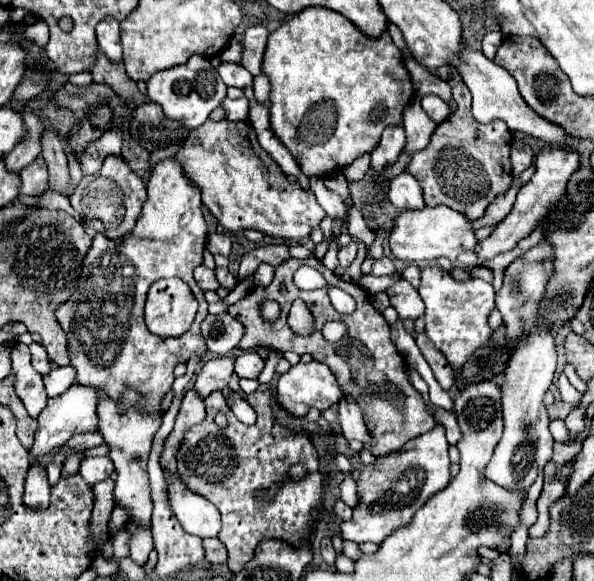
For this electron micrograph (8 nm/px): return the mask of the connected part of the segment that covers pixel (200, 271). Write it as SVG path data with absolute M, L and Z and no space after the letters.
M199 264L199 266L195 268L195 282L199 284L201 290L217 290L217 288L219 288L215 270L207 268L205 264Z

